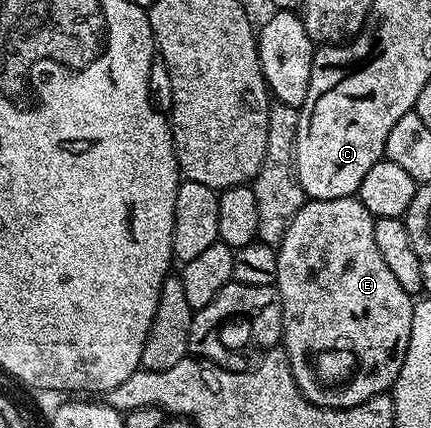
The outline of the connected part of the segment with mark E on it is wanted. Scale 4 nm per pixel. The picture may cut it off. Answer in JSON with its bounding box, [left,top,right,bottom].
[275,196,413,408]

